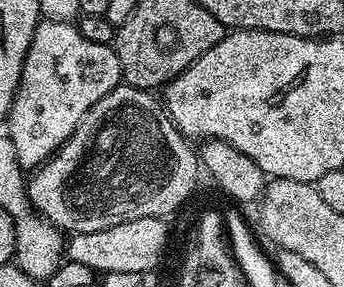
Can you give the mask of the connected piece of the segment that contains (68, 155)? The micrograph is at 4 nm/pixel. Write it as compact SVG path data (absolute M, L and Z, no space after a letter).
M120 85L112 89L108 95L101 97L101 101L97 101L97 105L93 105L85 113L85 117L77 125L77 129L73 129L73 133L66 139L51 158L46 159L39 167L30 172L29 178L26 180L27 195L30 197L32 207L43 218L50 220L52 224L67 233L83 233L99 232L109 227L115 227L119 223L125 221L133 221L133 219L141 219L143 217L169 217L169 214L175 212L189 197L194 193L197 185L197 179L201 176L201 164L198 152L189 140L177 129L177 125L171 119L171 114L167 112L166 106L158 98L154 99L151 91L142 91L140 87L128 87Z

